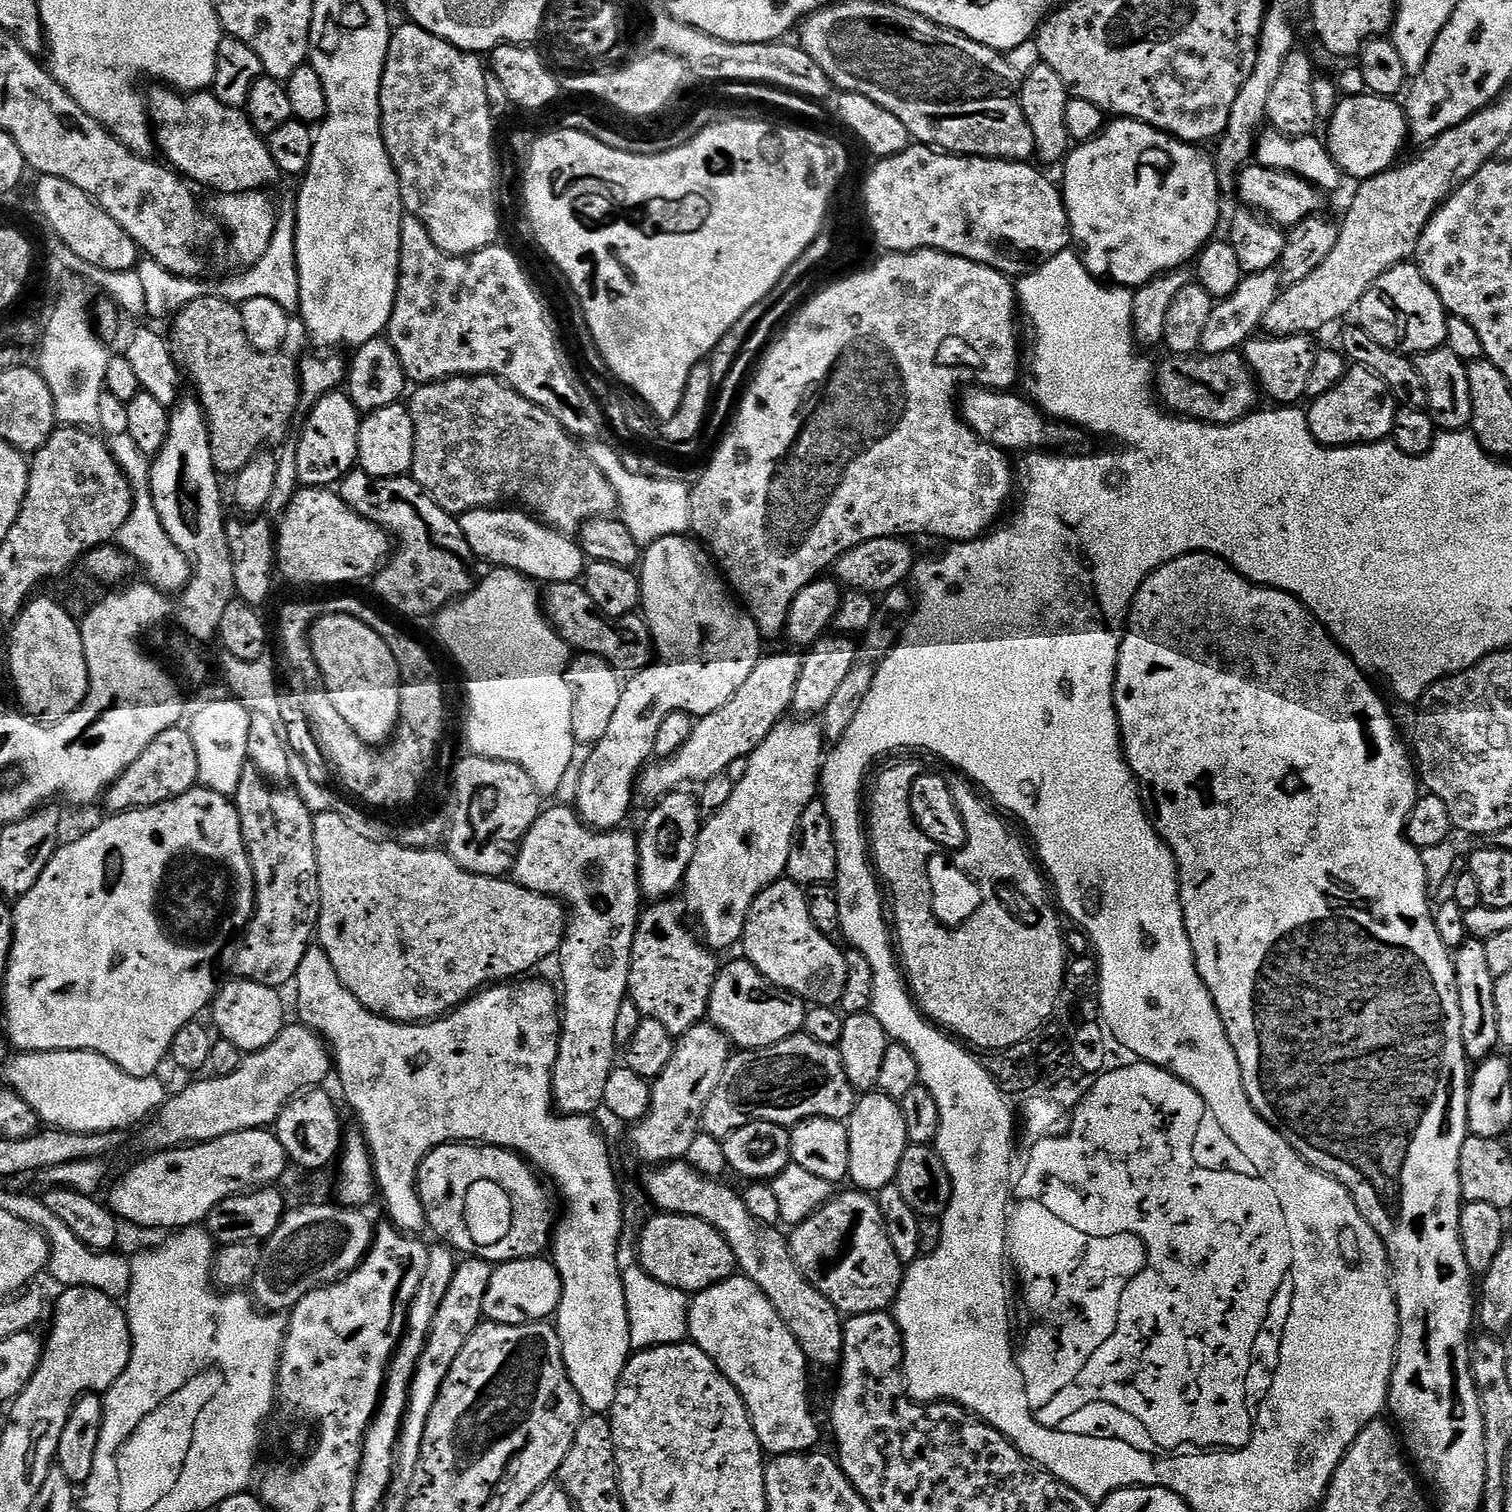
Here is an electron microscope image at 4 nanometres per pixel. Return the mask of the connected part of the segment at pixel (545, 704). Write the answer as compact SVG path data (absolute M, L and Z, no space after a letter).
M496 568L492 570L492 573L489 574L488 577L485 578L484 581L477 583L475 587L473 587L472 591L468 593L467 596L461 596L455 602L449 603L447 607L443 609L435 617L436 620L436 628L440 631L440 640L445 644L446 647L452 651L452 656L454 659L460 663L460 668L464 671L464 676L468 679L468 749L467 751L471 753L473 756L485 756L488 760L501 760L502 762L510 762L511 764L516 764L520 768L525 768L530 774L530 778L537 782L543 782L543 780L552 780L552 782L559 782L562 778L566 778L566 770L570 770L570 762L574 758L574 750L576 749L576 740L574 736L574 727L573 721L571 720L571 712L572 712L572 696L570 692L570 686L567 685L567 680L564 677L564 671L568 666L570 661L570 649L567 644L564 643L564 639L561 638L560 635L556 632L555 628L552 627L551 624L548 623L547 615L542 607L542 596L538 591L536 593L537 585L533 583L533 581L529 580L528 577L522 575L521 572L511 572L509 568Z

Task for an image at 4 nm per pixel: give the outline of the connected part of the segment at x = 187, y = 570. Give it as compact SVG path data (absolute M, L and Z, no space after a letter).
M113 436L110 447L118 466L126 474L126 478L132 484L132 513L126 518L126 526L117 534L115 543L121 552L128 557L129 561L140 563L140 568L145 572L147 583L153 588L165 593L172 594L182 590L188 585L192 576L192 563L174 546L170 534L166 534L166 526L162 526L162 518L154 506L152 497L152 460L142 449L134 443L134 438L126 436Z

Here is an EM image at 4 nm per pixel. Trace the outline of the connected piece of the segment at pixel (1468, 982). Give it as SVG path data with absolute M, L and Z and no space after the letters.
M1465 939L1460 949L1455 949L1452 965L1456 975L1458 1006L1462 1006L1462 1046L1469 1061L1488 1059L1501 1047L1498 1034L1498 1002L1496 1001L1497 977L1490 974L1483 940Z

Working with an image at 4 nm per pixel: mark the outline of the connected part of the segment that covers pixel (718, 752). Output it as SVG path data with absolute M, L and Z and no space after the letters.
M776 652L773 656L761 655L760 661L754 666L754 674L750 674L750 678L742 682L742 687L734 694L734 698L730 698L726 706L714 710L714 714L696 720L694 734L690 736L690 742L682 746L682 750L678 750L670 757L657 759L645 767L638 777L639 795L641 792L642 795L649 796L652 802L659 801L681 786L692 786L688 784L700 786L710 778L725 775L730 762L738 762L751 756L754 749L774 730L774 726L789 715L794 690L798 686L798 676L802 674L803 665L803 659L799 655L796 657L792 652Z

